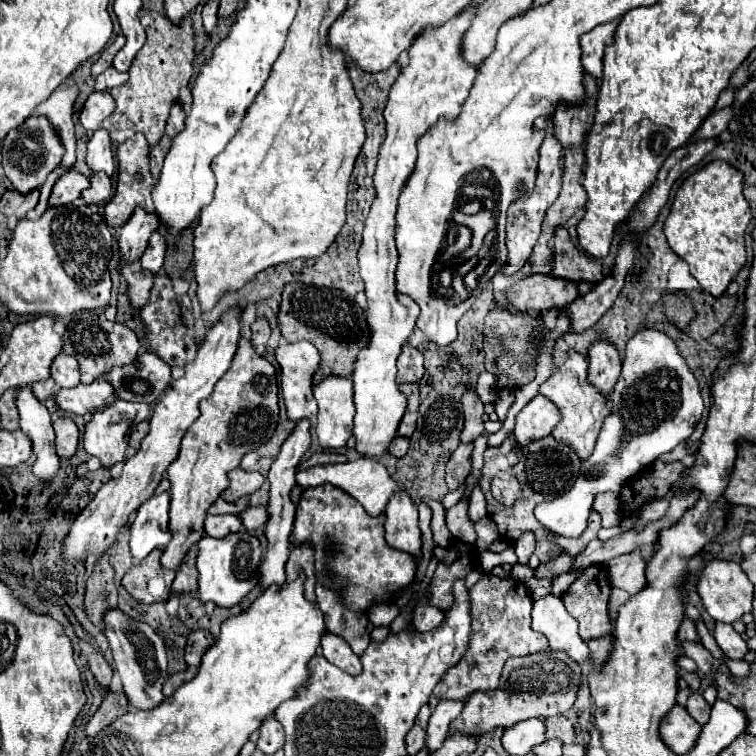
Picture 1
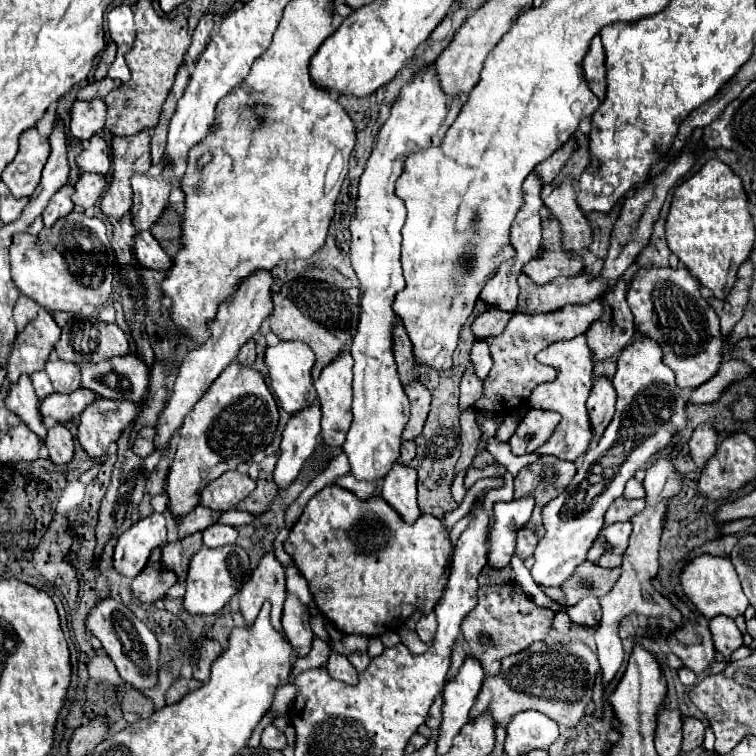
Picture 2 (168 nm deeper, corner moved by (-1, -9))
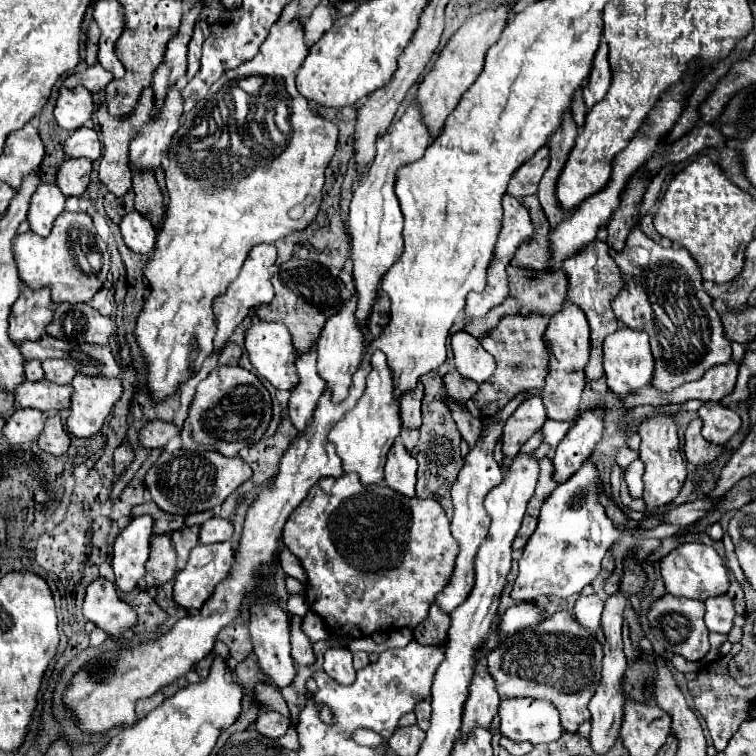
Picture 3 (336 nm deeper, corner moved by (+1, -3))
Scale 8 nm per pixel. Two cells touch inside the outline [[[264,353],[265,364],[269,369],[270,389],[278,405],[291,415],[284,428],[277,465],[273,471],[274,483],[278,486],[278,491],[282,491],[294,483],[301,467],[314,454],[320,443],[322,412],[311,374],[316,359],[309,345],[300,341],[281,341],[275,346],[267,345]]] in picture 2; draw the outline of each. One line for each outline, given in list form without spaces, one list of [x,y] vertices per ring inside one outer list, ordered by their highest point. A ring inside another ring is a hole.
[[[281,341],[277,345],[266,346],[265,364],[269,369],[270,389],[278,401],[278,405],[293,416],[305,408],[312,406],[317,399],[317,392],[313,386],[312,368],[315,365],[315,353],[306,342]]]
[[[318,400],[312,406],[297,412],[287,421],[278,450],[277,465],[273,471],[278,491],[289,488],[299,476],[301,467],[314,454],[320,443],[322,412]]]

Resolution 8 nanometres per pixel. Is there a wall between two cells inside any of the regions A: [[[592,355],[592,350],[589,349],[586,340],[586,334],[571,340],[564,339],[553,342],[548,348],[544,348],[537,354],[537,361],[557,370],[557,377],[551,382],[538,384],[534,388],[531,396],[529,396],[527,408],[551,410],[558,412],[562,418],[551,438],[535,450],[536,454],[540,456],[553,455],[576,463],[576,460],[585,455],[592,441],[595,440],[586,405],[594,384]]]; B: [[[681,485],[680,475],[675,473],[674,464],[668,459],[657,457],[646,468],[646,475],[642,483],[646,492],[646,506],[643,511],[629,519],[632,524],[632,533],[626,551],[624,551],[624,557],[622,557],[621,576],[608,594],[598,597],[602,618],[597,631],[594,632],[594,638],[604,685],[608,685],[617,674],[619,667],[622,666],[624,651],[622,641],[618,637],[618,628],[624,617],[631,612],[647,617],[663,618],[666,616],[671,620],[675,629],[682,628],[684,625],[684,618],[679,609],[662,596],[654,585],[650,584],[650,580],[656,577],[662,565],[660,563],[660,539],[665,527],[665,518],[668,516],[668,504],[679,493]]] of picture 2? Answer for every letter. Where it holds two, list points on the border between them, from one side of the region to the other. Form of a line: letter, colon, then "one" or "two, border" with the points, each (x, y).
A: one
B: one

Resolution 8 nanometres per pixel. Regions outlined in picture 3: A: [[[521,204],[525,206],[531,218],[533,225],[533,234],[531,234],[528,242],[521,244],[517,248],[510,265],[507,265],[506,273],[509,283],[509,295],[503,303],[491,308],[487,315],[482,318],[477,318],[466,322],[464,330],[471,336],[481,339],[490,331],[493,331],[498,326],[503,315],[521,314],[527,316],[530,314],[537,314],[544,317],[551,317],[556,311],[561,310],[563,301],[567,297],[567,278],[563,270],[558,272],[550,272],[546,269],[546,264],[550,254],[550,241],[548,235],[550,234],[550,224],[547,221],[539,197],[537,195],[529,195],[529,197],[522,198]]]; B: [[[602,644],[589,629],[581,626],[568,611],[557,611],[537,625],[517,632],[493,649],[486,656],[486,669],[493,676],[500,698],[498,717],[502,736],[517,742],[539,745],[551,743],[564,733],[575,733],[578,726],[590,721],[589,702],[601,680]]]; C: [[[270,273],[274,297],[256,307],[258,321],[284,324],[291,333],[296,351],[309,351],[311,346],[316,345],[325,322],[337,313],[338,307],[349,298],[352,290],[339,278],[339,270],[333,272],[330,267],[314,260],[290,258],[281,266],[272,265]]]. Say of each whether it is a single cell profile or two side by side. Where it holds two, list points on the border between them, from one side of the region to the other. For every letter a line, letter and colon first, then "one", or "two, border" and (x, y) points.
A: two, border (510, 265), (536, 270), (545, 269)
B: two, border (501, 698), (529, 696), (548, 700), (557, 710), (560, 726), (564, 731)
C: one

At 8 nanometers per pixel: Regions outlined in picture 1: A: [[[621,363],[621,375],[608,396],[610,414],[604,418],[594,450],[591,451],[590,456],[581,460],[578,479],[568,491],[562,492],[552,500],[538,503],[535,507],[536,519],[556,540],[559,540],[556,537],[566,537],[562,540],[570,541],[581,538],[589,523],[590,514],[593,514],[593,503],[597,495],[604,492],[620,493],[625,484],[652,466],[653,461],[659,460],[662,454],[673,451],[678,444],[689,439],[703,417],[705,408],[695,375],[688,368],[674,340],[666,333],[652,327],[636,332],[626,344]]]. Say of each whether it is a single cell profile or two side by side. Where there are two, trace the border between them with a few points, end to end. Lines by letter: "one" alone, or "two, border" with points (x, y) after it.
A: one

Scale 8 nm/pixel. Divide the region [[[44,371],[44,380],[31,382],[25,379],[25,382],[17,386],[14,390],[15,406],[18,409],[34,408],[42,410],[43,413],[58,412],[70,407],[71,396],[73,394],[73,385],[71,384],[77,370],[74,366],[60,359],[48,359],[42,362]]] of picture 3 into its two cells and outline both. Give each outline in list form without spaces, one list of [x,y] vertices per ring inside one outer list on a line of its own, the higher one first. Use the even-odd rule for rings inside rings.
[[[48,359],[42,362],[44,379],[58,385],[71,384],[77,370],[74,366],[60,359]]]
[[[25,379],[14,390],[15,406],[18,409],[34,408],[49,414],[69,408],[72,394],[72,384],[58,385],[46,379],[38,382]]]

